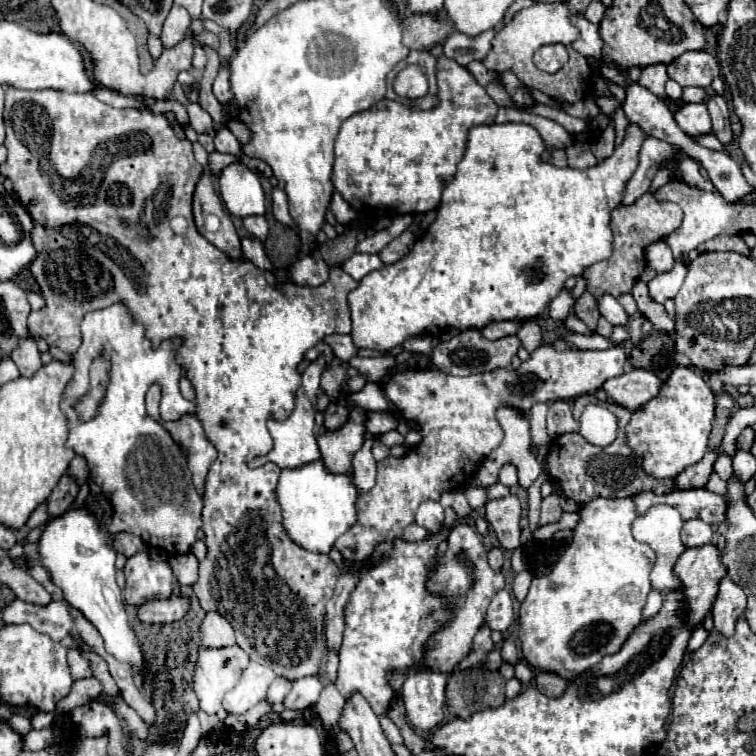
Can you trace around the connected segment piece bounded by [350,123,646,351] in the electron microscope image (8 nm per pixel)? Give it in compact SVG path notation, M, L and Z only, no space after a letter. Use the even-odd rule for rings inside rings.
M504 123L504 125L480 125L474 127L470 131L468 137L468 147L464 153L464 159L458 163L458 171L454 175L454 179L446 185L444 193L442 193L442 203L438 207L438 215L434 219L434 223L428 227L428 235L424 235L420 241L414 243L412 251L398 259L392 265L384 265L382 269L376 269L372 273L368 273L360 285L350 293L350 311L352 311L352 339L356 343L356 347L366 347L366 349L374 349L374 351L388 351L394 349L398 345L402 345L408 337L414 335L436 335L440 329L446 327L456 327L460 331L466 329L476 329L476 327L484 327L486 323L492 321L502 321L502 319L510 319L510 321L528 321L532 317L542 315L542 311L546 309L546 305L564 289L564 281L568 277L578 277L582 275L590 265L608 259L610 251L612 251L612 231L610 231L610 211L620 203L622 199L622 191L626 181L634 175L636 167L638 167L638 153L640 147L644 143L646 135L644 131L636 125L630 123L626 127L626 135L622 145L618 145L612 153L612 157L604 159L602 165L594 165L586 171L574 171L570 167L566 169L558 169L550 163L544 163L540 159L542 151L544 151L544 141L540 139L540 135L536 133L534 127L530 125L518 125L518 123Z

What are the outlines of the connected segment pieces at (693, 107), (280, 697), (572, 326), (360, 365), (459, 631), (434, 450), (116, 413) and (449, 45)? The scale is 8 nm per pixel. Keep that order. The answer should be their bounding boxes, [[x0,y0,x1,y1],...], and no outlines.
[[674,103,712,137],[266,679,292,703],[566,315,594,335],[348,355,394,381],[424,523,504,671],[334,347,628,561],[62,303,202,555],[444,29,496,67]]

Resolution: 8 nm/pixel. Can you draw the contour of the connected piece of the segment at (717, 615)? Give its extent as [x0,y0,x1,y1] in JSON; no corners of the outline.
[712,575,746,635]

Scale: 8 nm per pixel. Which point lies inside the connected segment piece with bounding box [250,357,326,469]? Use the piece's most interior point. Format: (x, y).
(295, 445)

